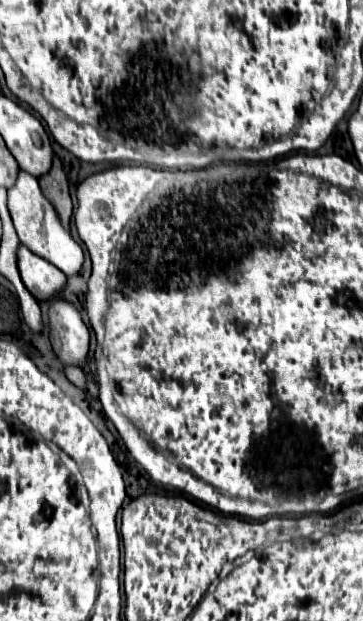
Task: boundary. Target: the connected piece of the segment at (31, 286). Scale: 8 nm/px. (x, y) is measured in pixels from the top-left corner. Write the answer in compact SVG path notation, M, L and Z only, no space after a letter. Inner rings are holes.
M23 245L19 247L19 271L27 291L37 301L49 301L57 297L67 285L67 277L55 265L49 265L45 259L33 255Z

